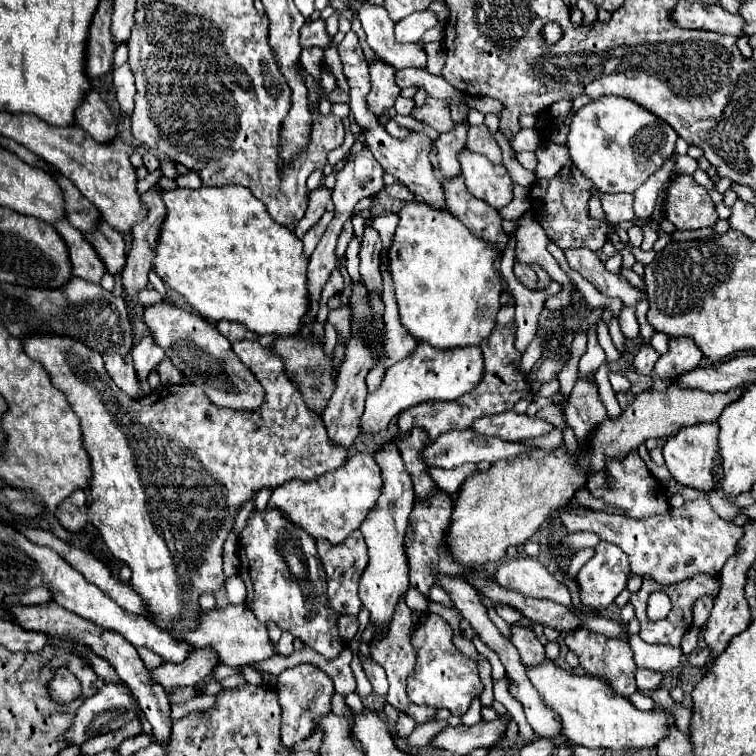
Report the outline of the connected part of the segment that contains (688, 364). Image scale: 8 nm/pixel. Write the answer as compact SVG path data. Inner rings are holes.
M669 338L669 352L655 364L655 374L667 382L677 382L683 374L695 370L703 354L691 338Z

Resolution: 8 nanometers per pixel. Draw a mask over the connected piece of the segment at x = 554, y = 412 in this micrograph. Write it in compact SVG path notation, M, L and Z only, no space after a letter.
M555 404L541 408L541 410L537 412L537 416L543 418L543 420L547 420L547 422L553 422L553 426L555 426L555 428L561 428L561 430L565 430L565 428L569 426L567 420L563 420L563 410L561 410L561 406L555 406Z

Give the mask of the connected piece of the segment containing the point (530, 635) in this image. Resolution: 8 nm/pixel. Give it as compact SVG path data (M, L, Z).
M511 624L509 640L519 650L523 664L541 664L545 660L543 644L537 640L537 636L531 628L525 628L521 624Z

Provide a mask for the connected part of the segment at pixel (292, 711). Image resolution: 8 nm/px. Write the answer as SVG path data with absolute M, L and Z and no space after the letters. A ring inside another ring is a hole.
M299 664L295 668L287 668L277 676L277 694L279 704L283 708L283 726L281 726L281 742L285 746L293 746L303 736L307 738L313 728L315 720L321 720L331 712L331 698L335 694L331 678L315 664Z

